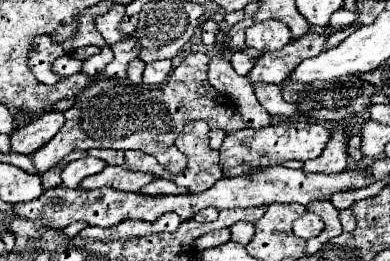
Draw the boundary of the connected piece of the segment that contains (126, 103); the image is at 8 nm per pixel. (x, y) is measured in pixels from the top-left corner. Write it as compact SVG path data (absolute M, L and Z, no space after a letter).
M192 53L192 55L188 55L172 71L170 79L164 85L160 85L158 89L150 89L150 87L144 87L144 85L128 85L128 83L120 83L120 81L112 81L112 79L96 79L92 85L88 85L88 89L84 89L78 95L76 105L72 109L68 109L64 115L66 115L66 123L54 135L54 139L48 141L36 153L32 153L32 161L34 161L34 165L36 165L40 175L44 171L52 169L70 151L74 151L74 149L86 149L88 151L92 147L144 151L144 153L154 155L168 173L180 173L186 167L186 157L182 153L178 153L174 141L176 141L178 133L182 131L182 125L186 123L184 119L188 119L188 121L202 119L206 123L212 123L212 127L224 129L226 133L232 133L232 131L244 127L242 117L240 117L236 105L226 95L216 93L216 89L212 89L212 85L208 81L208 55L206 53Z

